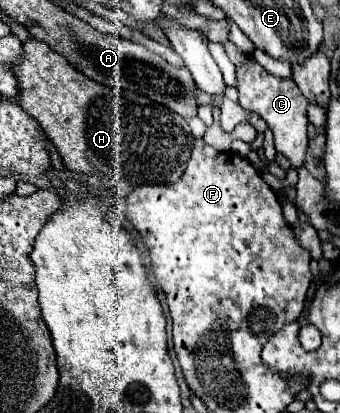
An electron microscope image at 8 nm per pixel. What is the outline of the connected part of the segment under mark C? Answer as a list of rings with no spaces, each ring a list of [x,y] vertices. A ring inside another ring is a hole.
[[[245,55],[245,65],[237,67],[237,91],[239,91],[239,105],[249,109],[265,119],[269,129],[275,135],[275,149],[277,153],[285,155],[293,167],[301,167],[307,149],[307,97],[297,89],[293,79],[273,77],[269,75],[251,55]]]

